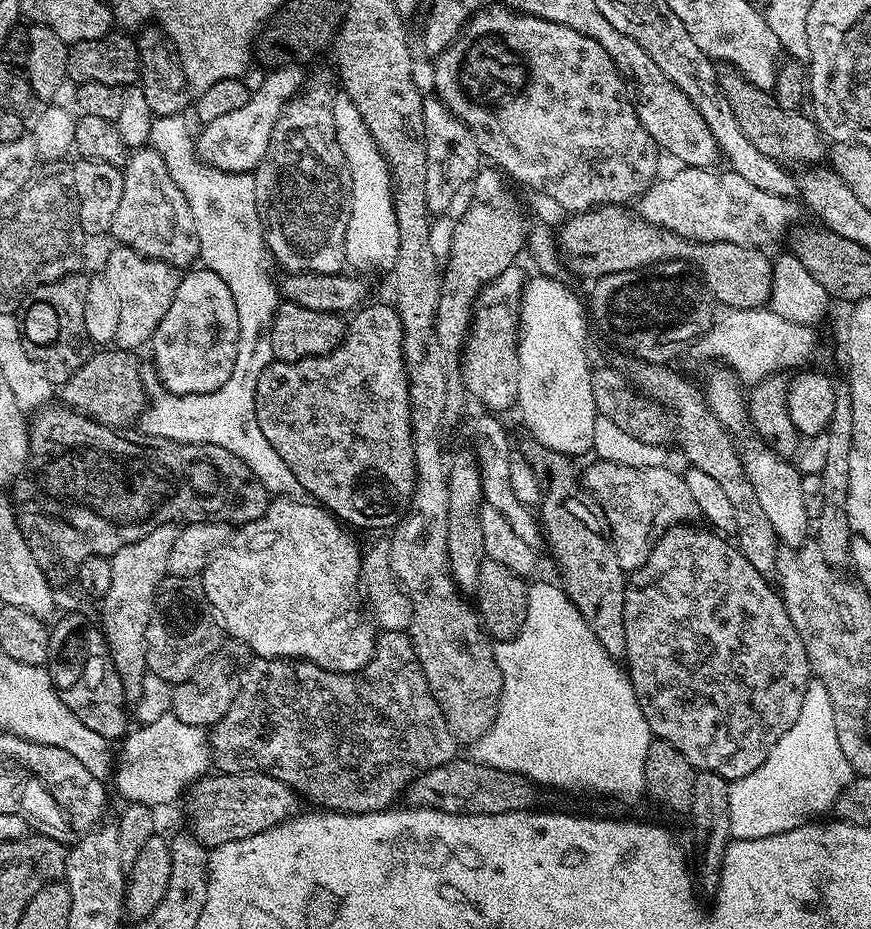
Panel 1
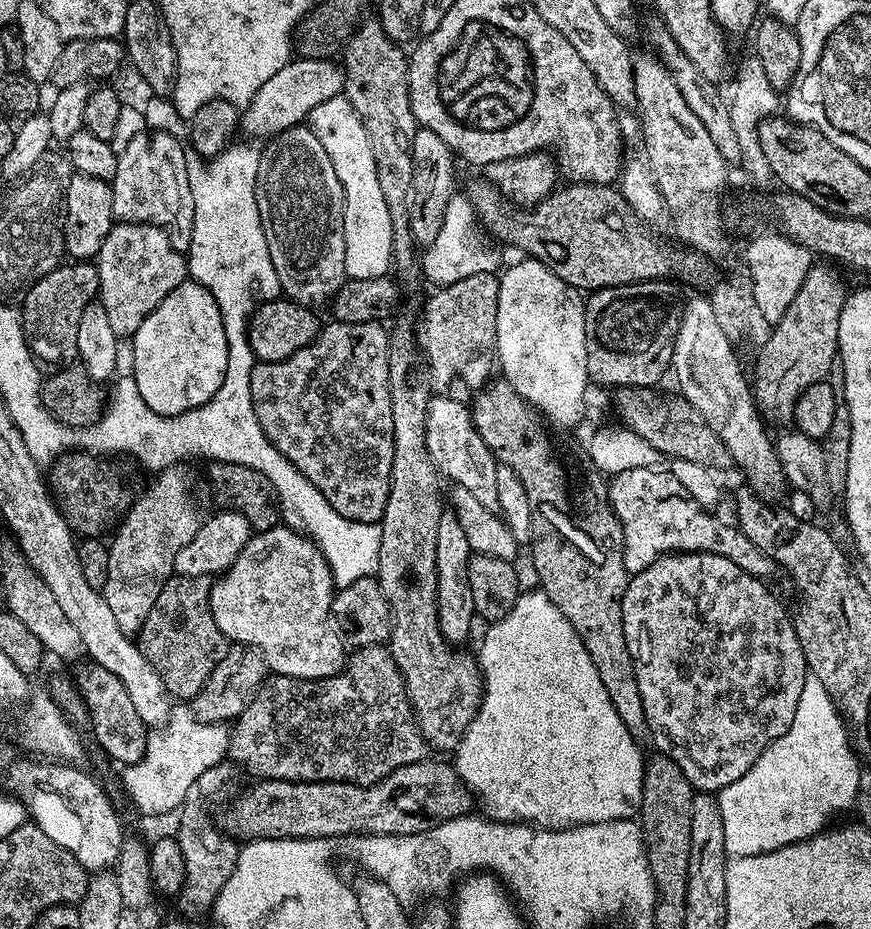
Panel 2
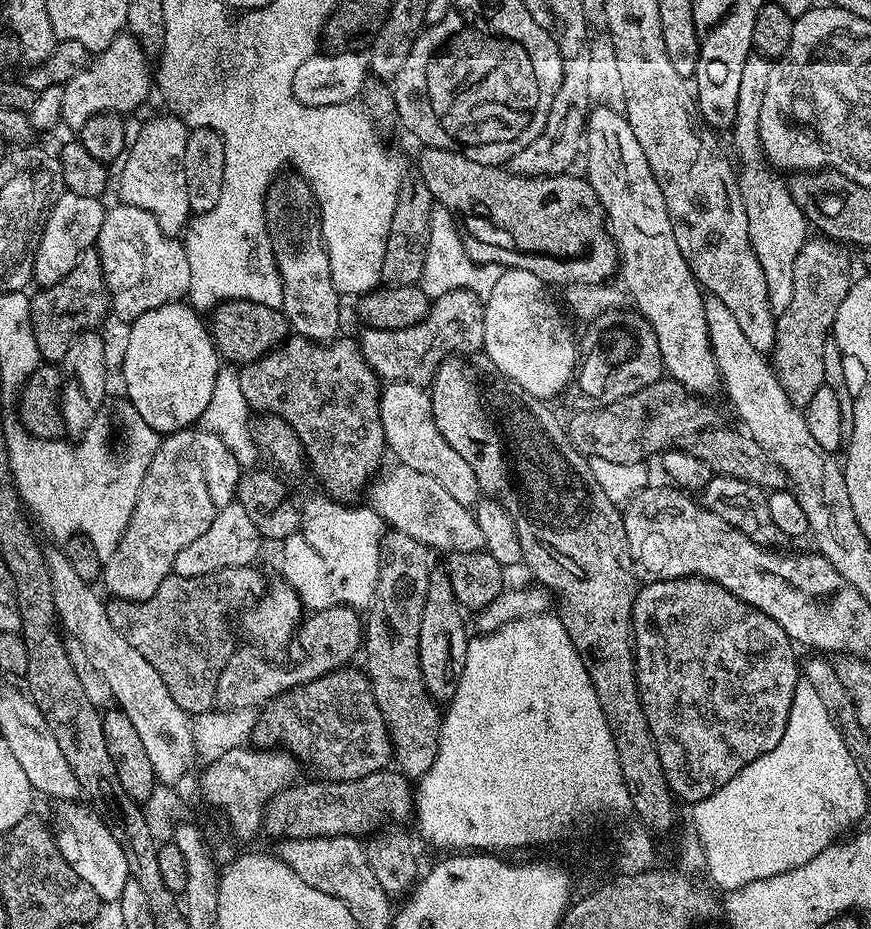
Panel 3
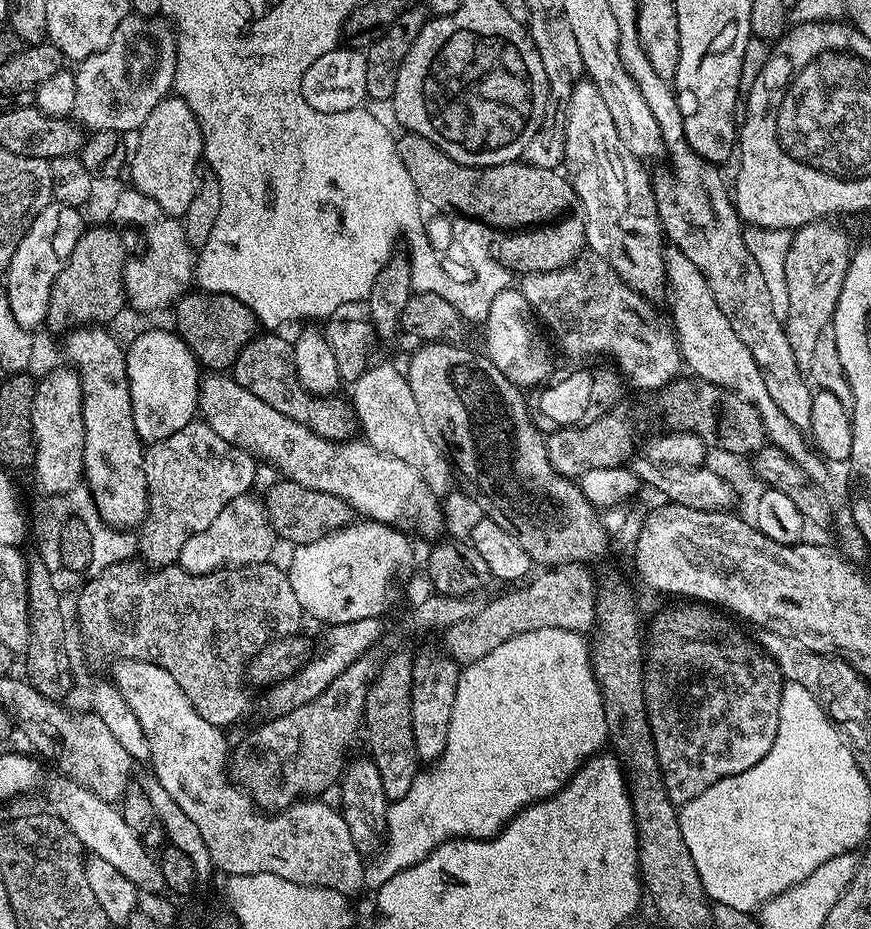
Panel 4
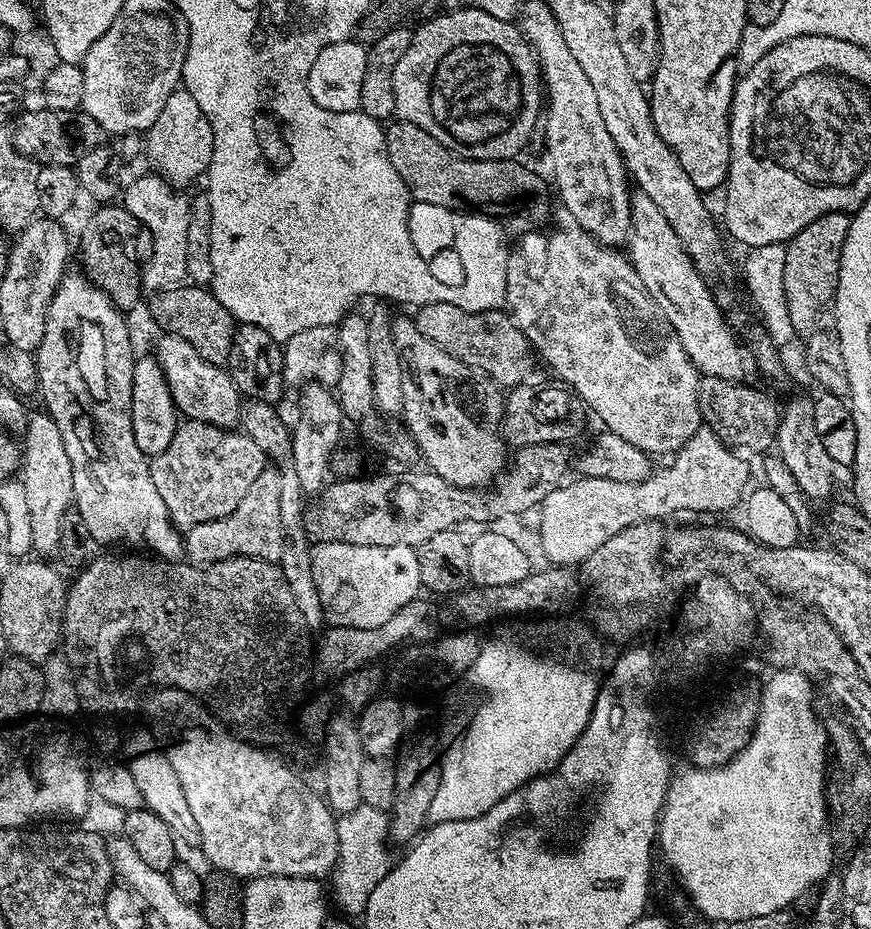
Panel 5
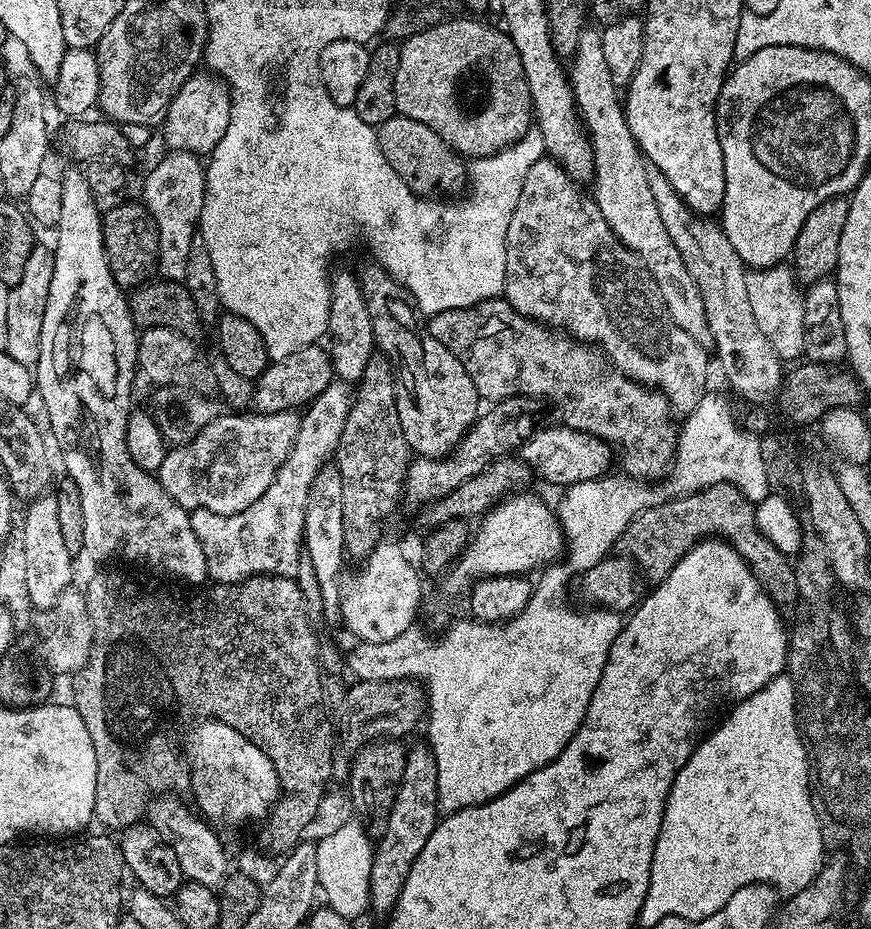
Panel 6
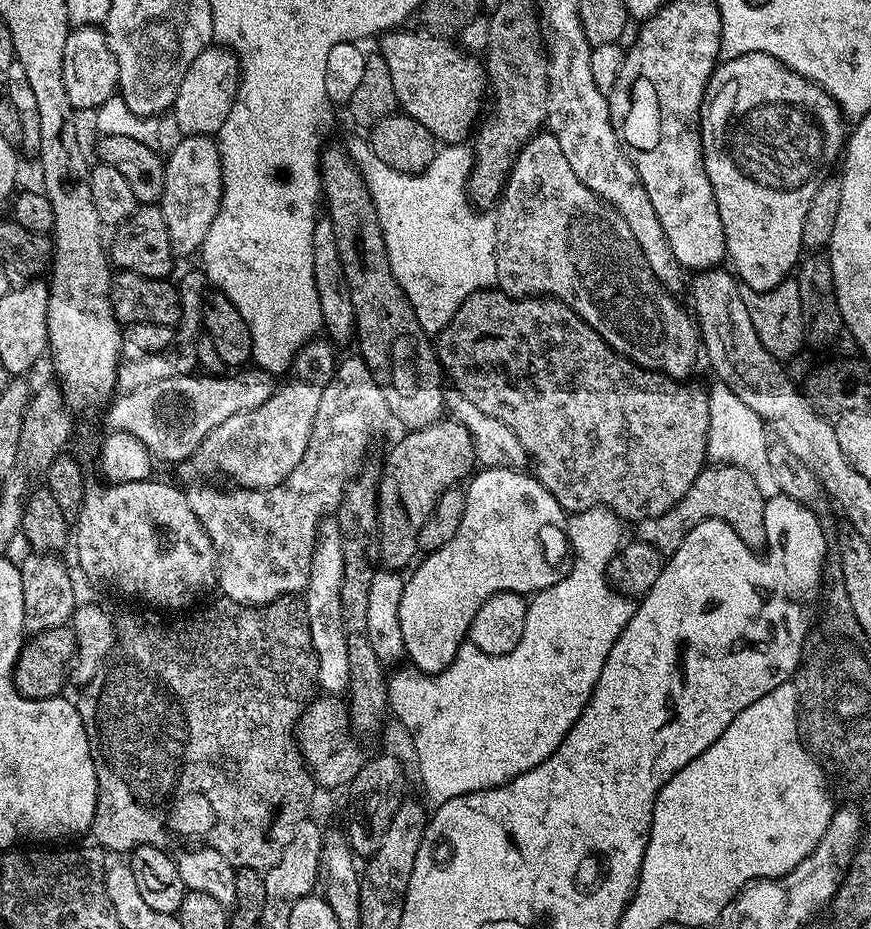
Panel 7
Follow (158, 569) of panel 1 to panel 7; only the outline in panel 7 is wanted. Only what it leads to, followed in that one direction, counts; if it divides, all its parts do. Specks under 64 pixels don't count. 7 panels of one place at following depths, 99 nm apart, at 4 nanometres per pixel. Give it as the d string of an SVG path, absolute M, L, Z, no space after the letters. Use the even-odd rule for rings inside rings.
M313 338L300 347L290 363L292 380L277 387L262 406L254 406L254 410L246 410L242 414L234 414L234 418L226 418L222 426L214 426L210 434L200 444L198 460L204 463L208 472L217 472L225 476L225 481L231 482L237 488L273 488L284 482L292 473L294 466L302 462L302 454L306 454L306 446L310 442L310 430L314 426L314 414L318 414L318 401L322 399L322 390L330 382L334 371L332 360L333 345L324 338Z

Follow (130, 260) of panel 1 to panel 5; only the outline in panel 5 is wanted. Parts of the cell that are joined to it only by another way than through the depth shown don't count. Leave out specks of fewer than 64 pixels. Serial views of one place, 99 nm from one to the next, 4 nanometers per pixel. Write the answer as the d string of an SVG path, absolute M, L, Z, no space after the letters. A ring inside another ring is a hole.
M155 174L127 181L122 192L122 206L152 235L152 257L142 268L142 288L145 293L165 292L167 288L181 287L188 280L186 270L186 232L189 225L189 197Z

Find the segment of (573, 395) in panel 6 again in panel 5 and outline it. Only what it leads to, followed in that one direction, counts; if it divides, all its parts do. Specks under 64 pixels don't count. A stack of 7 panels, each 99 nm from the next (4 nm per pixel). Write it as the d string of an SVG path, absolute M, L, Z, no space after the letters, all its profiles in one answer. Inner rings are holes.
M434 302L419 305L415 309L414 319L416 329L426 334L430 342L454 354L454 358L466 362L466 366L482 370L482 374L486 374L494 383L505 389L515 389L517 384L525 383L529 379L532 360L534 361L532 345L507 311L471 312L450 302Z

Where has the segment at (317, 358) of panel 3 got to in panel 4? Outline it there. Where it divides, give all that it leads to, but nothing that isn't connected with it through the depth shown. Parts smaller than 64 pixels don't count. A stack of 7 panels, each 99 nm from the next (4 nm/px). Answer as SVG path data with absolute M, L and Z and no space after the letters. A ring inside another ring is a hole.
M257 334L238 354L230 375L233 380L246 386L250 394L262 398L266 406L274 406L274 410L294 418L322 438L344 442L357 431L358 423L347 399L313 398L306 389L297 386L293 345L288 340L284 341L280 334Z

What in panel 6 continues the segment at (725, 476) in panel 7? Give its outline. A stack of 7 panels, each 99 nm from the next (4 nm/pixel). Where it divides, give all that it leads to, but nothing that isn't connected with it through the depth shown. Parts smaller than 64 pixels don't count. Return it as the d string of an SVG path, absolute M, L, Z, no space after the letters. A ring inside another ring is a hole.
M715 484L688 496L669 498L665 504L654 504L640 512L626 526L622 537L622 552L645 573L656 568L656 556L685 556L702 538L726 540L748 563L756 580L768 597L781 610L792 608L801 599L796 589L796 569L793 561L762 534L756 521L756 509L733 484Z

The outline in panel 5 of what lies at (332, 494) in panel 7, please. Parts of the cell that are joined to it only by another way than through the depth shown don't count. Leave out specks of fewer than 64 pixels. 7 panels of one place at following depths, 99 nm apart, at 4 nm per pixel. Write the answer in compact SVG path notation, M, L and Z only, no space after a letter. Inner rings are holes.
M265 467L254 486L246 490L246 498L226 518L202 522L187 529L183 537L187 559L201 566L229 560L235 556L249 556L259 560L279 561L282 554L282 521L281 521L281 473L275 467Z

